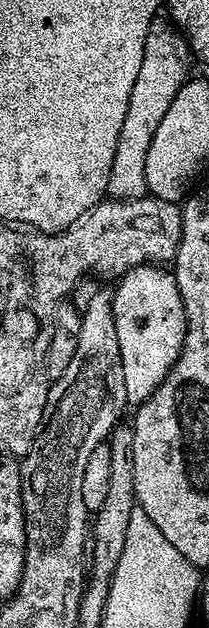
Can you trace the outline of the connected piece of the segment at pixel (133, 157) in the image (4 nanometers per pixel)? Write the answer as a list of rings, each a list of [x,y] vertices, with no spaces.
[[[155,17],[148,25],[148,37],[144,37],[144,61],[140,61],[140,74],[136,76],[136,85],[132,85],[132,97],[128,97],[128,113],[124,113],[124,125],[116,141],[116,157],[112,157],[112,173],[108,173],[106,195],[112,199],[145,199],[148,192],[144,177],[144,161],[148,158],[148,145],[152,145],[152,136],[172,97],[191,78],[190,47],[182,32],[166,17]]]

